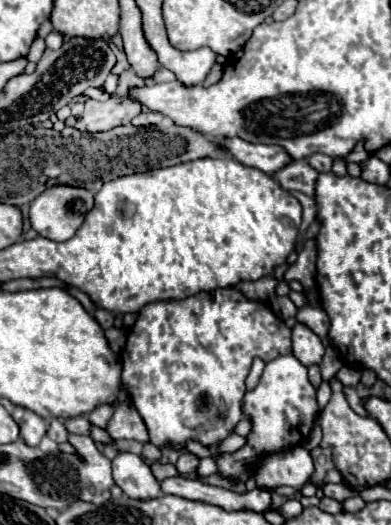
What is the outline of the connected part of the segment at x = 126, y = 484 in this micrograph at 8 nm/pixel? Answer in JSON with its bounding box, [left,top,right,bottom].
[112,453,158,501]

